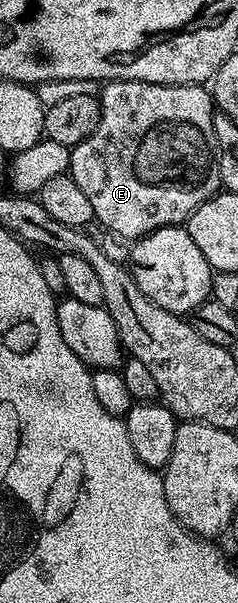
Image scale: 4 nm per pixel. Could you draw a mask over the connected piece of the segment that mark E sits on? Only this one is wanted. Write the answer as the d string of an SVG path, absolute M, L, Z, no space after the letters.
M107 82L101 90L102 120L88 140L71 149L68 171L92 203L97 225L137 240L165 226L185 223L197 206L220 190L214 155L216 107L211 91L202 84L165 86L151 82Z

